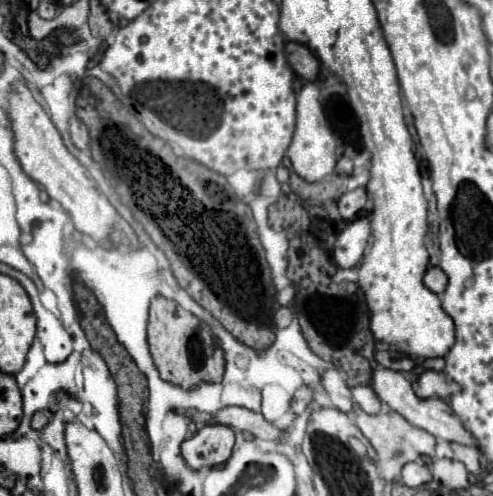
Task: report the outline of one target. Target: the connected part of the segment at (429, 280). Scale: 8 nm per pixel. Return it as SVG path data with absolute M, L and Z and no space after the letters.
M429 267L427 275L425 275L425 285L435 291L437 295L441 295L447 287L447 275L439 269L439 267Z

